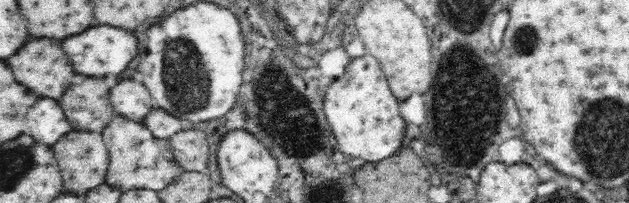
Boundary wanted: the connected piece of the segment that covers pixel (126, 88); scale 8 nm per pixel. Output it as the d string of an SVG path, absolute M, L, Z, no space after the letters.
M139 80L139 82L119 82L111 90L111 104L113 110L133 122L143 122L149 112L156 106L154 98L149 96L149 90Z

